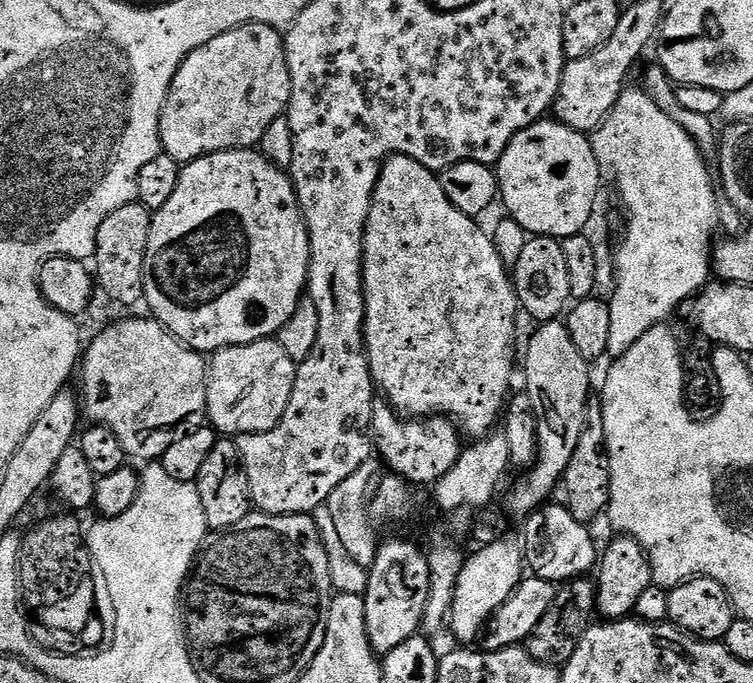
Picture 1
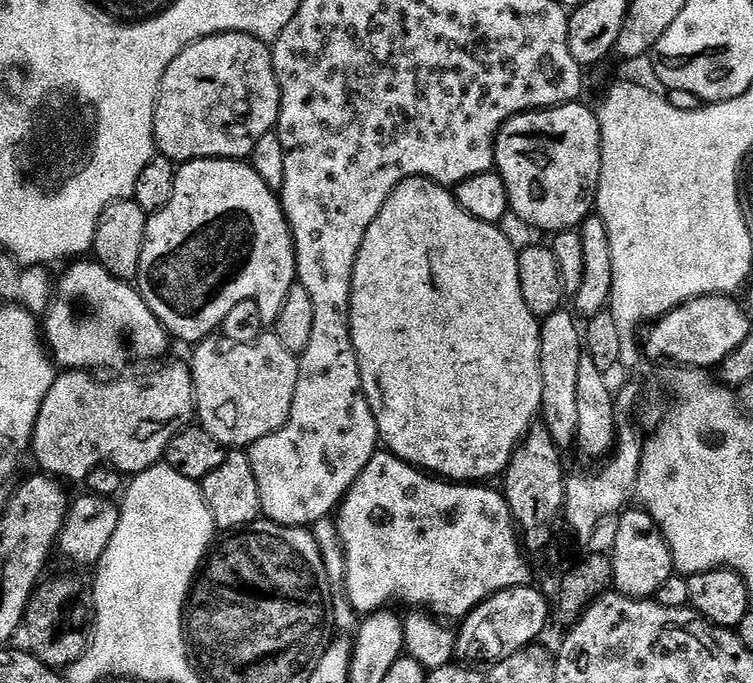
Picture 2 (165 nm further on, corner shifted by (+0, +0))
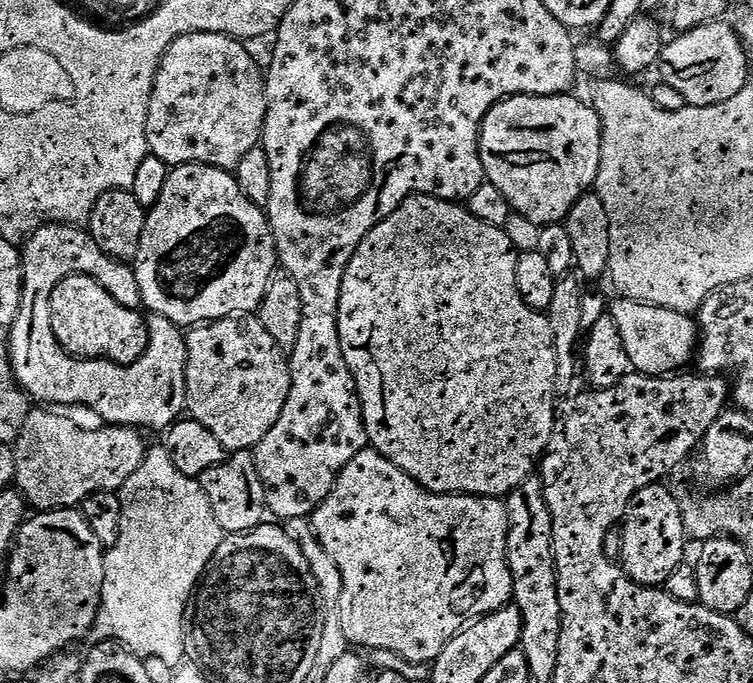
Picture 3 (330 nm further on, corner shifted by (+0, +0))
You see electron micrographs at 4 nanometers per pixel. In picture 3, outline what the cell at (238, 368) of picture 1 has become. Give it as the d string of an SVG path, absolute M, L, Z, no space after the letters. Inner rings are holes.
M252 314L197 324L186 339L186 408L191 419L202 422L229 453L255 449L278 422L292 389L292 369L285 353Z

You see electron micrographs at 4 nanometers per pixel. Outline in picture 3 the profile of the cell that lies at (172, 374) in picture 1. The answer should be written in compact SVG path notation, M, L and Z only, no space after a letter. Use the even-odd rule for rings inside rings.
M36 406L24 419L24 428L14 441L16 453L16 479L15 487L19 495L29 505L40 512L53 512L59 508L76 508L90 494L99 492L119 493L124 484L142 466L146 455L141 429L126 428L123 426L100 426L97 432L87 432L79 428L68 416L59 416L59 411L49 410L44 406Z

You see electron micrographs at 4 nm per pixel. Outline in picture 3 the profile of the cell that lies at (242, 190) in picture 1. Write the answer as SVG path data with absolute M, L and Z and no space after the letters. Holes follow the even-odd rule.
M182 164L169 171L166 186L162 190L162 198L158 198L156 205L148 212L148 221L142 234L142 246L136 255L134 267L138 278L138 290L142 290L143 307L149 308L149 313L164 316L170 323L177 326L207 324L210 320L224 320L228 316L252 314L259 309L278 268L276 240L272 237L272 227L268 225L265 209L261 205L250 202L246 194L242 194L235 175L231 171L215 168L209 164Z

